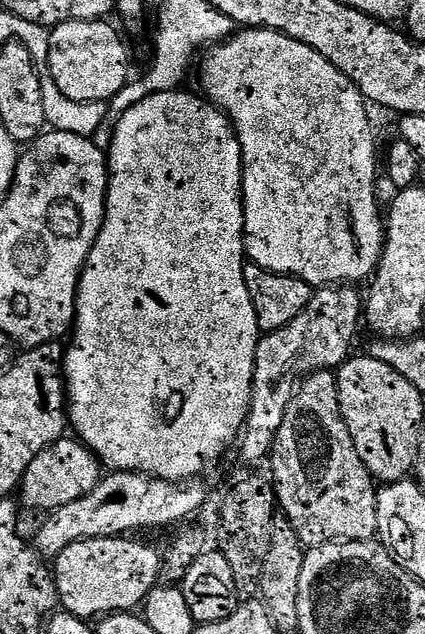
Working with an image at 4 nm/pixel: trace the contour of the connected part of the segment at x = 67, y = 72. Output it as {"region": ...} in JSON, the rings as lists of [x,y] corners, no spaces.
{"region":[[[99,17],[70,20],[50,28],[49,69],[53,73],[53,81],[57,81],[57,89],[61,89],[61,93],[71,101],[106,104],[107,99],[121,94],[127,83],[124,36],[101,20]]]}

